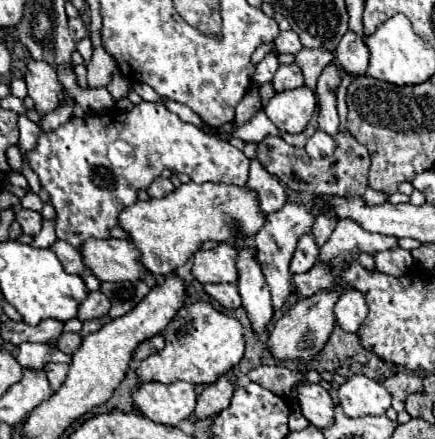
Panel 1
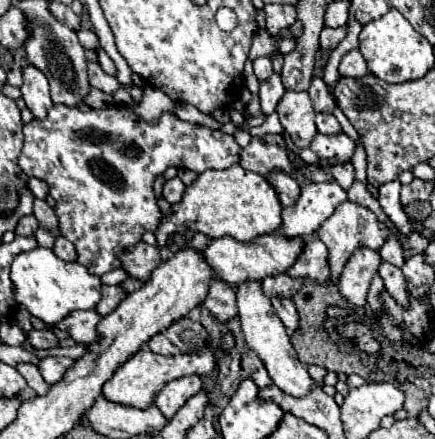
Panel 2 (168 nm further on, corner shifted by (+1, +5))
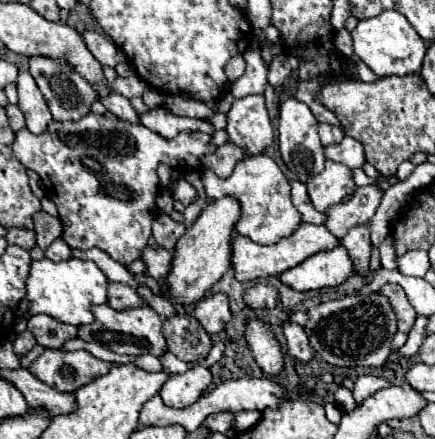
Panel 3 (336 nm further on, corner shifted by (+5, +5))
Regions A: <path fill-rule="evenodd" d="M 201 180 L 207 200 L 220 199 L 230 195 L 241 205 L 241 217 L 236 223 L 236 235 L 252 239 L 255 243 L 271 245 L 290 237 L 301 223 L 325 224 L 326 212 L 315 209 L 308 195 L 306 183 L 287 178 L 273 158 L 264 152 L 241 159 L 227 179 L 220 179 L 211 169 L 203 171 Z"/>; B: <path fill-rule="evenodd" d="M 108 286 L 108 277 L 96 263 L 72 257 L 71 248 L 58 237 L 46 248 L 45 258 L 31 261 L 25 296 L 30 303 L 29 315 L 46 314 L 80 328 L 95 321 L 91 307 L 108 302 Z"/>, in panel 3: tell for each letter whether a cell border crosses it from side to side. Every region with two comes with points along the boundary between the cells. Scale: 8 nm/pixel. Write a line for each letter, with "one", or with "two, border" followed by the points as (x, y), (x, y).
A: two, border (291, 180), (289, 182), (291, 202), (303, 221)
B: two, border (72, 257), (60, 261), (45, 258)

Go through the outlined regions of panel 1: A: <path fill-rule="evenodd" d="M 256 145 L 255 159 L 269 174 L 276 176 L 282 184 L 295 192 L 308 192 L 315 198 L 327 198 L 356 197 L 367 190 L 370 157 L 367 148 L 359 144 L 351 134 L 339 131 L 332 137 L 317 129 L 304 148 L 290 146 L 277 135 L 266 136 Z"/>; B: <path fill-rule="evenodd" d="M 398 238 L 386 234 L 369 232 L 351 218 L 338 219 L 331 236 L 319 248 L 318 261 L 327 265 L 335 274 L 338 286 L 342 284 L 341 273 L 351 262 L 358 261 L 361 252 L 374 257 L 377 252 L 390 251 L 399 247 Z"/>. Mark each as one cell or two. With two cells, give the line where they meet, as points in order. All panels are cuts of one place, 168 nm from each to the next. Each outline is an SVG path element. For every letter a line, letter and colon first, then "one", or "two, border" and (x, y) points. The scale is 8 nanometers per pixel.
A: two, border (334, 137), (336, 147), (330, 155), (322, 158), (311, 157), (304, 148)
B: one

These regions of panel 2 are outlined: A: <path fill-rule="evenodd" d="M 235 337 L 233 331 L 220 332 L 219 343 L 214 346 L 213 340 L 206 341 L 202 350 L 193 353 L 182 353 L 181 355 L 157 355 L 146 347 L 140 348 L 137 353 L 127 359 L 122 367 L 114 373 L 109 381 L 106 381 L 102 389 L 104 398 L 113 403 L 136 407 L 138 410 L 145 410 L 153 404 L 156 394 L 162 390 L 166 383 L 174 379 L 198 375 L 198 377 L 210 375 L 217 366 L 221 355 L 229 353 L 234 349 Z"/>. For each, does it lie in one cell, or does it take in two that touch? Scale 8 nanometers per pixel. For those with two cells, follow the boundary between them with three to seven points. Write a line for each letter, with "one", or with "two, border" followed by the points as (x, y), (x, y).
A: one

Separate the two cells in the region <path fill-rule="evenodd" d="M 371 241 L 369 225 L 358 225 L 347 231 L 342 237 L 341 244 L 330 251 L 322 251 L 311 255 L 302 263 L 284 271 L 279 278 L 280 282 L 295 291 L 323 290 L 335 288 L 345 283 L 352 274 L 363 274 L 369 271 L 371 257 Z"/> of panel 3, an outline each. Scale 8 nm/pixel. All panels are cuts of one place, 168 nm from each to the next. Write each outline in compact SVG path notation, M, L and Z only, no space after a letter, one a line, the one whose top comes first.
M358 225L349 229L342 237L341 244L346 247L348 254L354 261L355 274L368 273L371 257L369 225Z
M342 244L330 251L311 255L302 263L284 271L280 282L295 291L323 290L345 283L355 274L355 264Z

